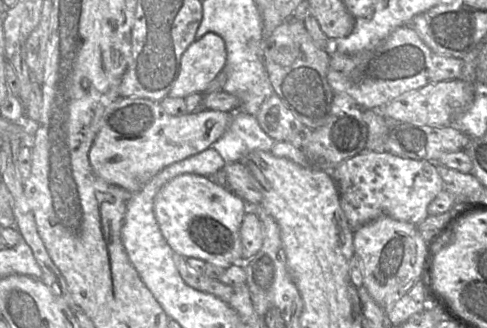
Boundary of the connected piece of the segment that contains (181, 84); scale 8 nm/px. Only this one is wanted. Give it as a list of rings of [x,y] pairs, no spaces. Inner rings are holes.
[[[207,33],[196,39],[183,53],[180,72],[169,95],[186,98],[194,93],[204,93],[209,84],[224,71],[227,64],[227,51],[224,40],[215,33]]]

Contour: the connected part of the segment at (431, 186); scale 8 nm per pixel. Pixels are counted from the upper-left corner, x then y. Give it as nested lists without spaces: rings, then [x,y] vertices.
[[[364,150],[342,161],[330,176],[339,195],[341,210],[353,231],[381,216],[417,225],[428,216],[428,205],[443,190],[438,165],[438,160],[413,160],[384,150]]]

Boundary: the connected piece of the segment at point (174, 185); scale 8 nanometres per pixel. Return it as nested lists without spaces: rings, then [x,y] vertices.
[[[197,174],[178,175],[167,182],[155,196],[154,214],[160,231],[174,253],[183,258],[200,259],[219,267],[229,267],[241,263],[242,244],[240,227],[248,204],[227,187],[215,183],[212,177]]]

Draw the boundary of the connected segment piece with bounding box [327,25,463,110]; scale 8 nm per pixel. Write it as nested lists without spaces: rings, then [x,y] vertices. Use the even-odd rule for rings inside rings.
[[[409,25],[396,28],[376,47],[356,54],[333,51],[328,83],[335,94],[346,94],[364,110],[378,110],[400,95],[428,84],[460,78],[463,59],[433,52]]]

